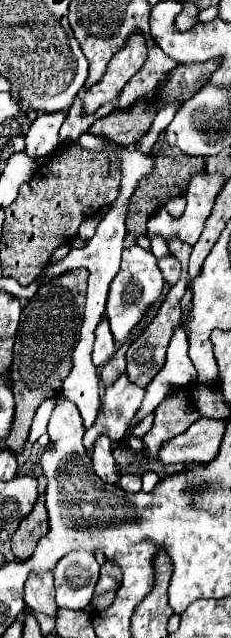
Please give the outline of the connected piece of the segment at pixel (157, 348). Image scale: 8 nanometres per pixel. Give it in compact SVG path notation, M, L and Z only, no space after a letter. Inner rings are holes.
M173 237L167 244L171 254L181 263L181 276L178 282L169 290L169 295L164 297L159 308L159 315L155 317L155 321L145 327L145 331L141 333L141 337L137 341L133 341L131 349L127 351L127 373L129 373L129 381L135 383L135 385L139 385L139 387L147 387L151 383L151 379L163 369L163 365L165 365L165 353L167 353L167 345L169 345L169 341L173 337L173 329L181 324L182 311L180 301L187 289L188 264L192 246L183 243L177 237Z

